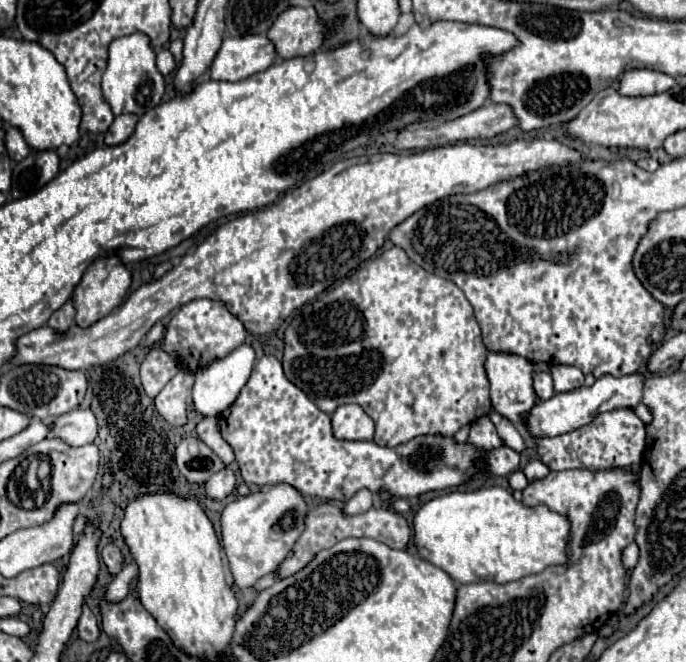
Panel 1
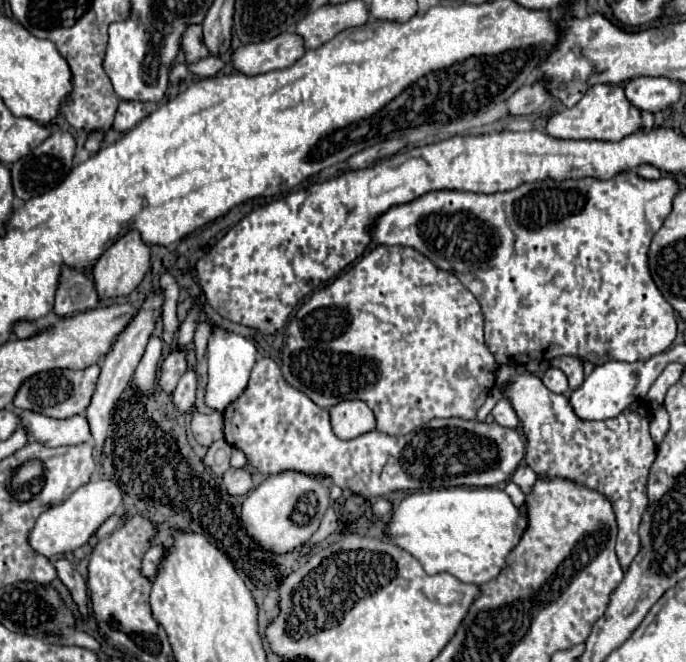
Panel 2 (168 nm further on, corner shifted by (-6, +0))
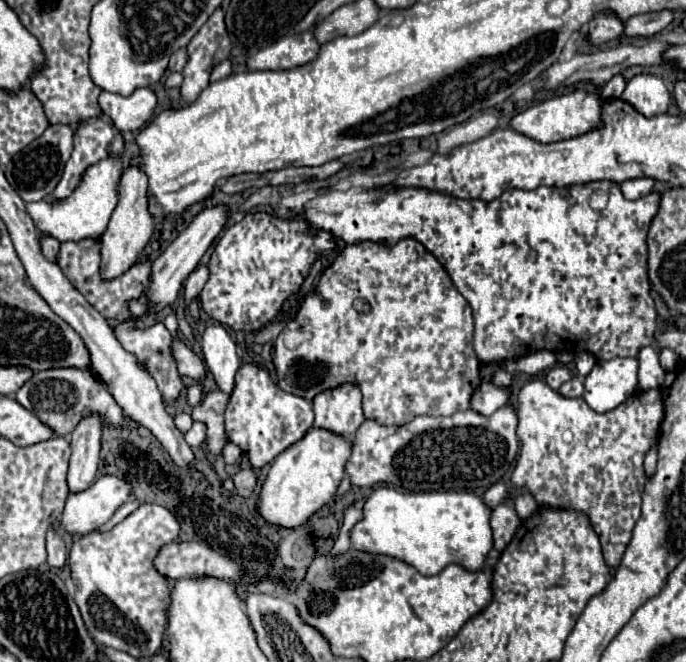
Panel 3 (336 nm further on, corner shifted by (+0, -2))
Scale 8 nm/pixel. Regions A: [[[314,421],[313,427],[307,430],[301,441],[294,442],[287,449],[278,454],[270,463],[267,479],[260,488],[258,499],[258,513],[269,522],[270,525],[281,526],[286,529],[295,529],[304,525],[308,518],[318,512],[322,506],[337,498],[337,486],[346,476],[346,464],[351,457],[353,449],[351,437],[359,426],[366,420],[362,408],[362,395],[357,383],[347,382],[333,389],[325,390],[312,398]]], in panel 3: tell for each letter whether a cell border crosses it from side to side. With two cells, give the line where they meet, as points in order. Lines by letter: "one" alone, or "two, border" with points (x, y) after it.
A: two, border (313, 427), (328, 429), (350, 438)

